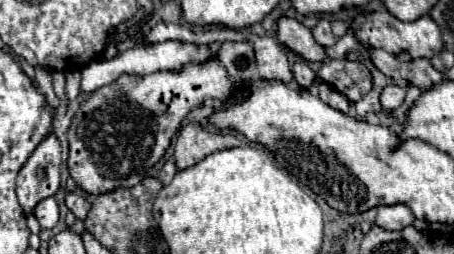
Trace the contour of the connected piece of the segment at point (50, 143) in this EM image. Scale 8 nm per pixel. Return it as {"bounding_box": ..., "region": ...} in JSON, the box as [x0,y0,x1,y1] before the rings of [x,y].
{"bounding_box":[17,133,61,215],"region":[[[49,133],[31,153],[27,163],[17,175],[17,197],[19,205],[27,215],[33,215],[35,205],[57,193],[59,189],[59,165],[61,147],[59,139]]]}

